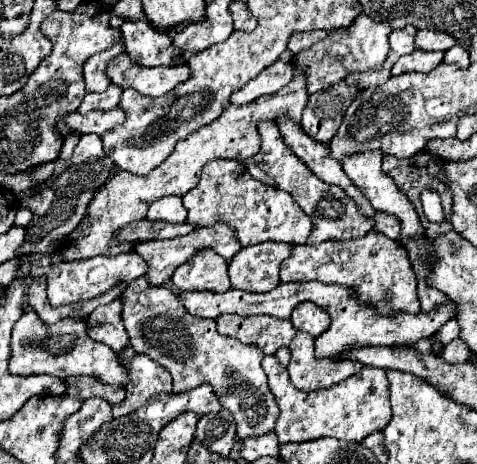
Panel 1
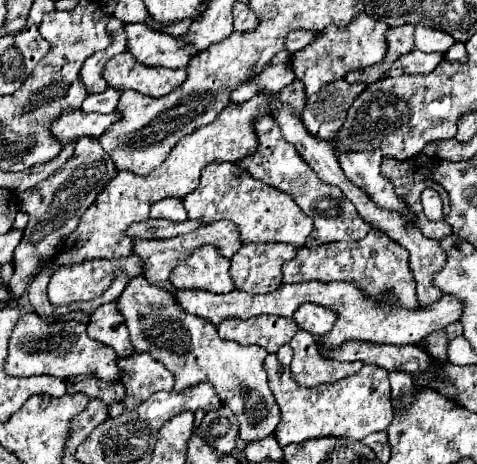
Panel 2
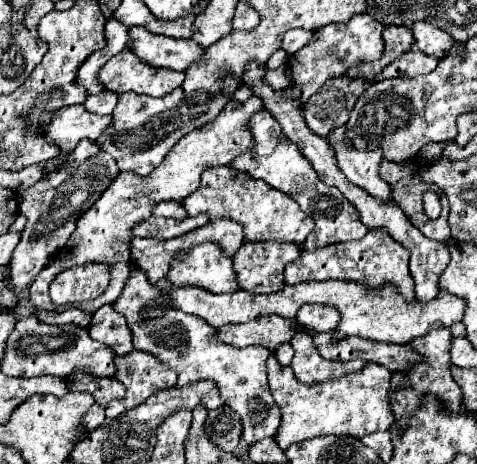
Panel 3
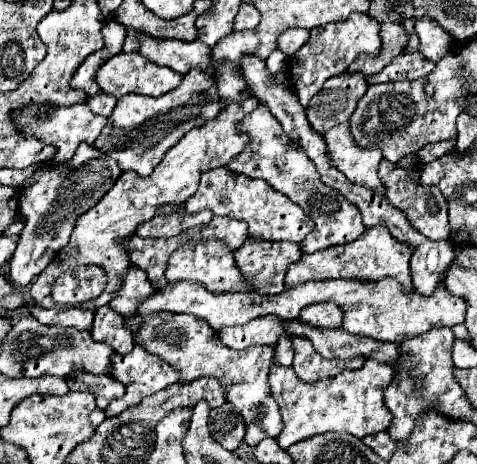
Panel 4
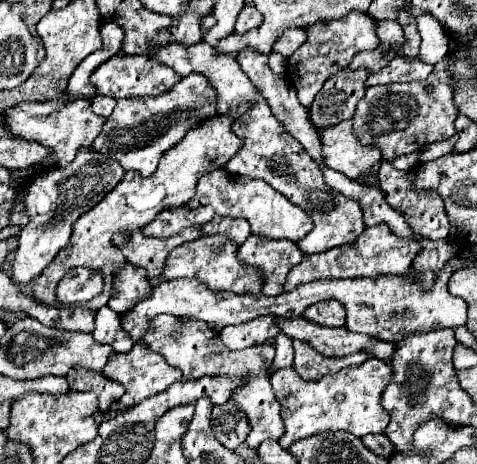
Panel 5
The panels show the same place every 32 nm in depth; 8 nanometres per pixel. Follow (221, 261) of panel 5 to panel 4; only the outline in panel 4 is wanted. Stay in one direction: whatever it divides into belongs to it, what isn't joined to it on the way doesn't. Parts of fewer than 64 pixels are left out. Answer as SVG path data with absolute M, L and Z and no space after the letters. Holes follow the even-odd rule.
M208 238L194 244L184 244L184 248L172 252L164 276L168 282L196 280L204 284L210 292L250 292L248 282L244 282L244 276L236 264L234 252L220 238Z

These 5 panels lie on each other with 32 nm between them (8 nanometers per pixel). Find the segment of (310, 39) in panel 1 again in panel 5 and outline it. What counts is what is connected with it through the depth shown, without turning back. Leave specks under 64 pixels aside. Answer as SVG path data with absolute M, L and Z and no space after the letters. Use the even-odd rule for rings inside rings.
M288 28L280 38L276 38L272 52L278 52L284 58L288 58L298 46L304 44L304 40L306 40L306 32L302 28Z

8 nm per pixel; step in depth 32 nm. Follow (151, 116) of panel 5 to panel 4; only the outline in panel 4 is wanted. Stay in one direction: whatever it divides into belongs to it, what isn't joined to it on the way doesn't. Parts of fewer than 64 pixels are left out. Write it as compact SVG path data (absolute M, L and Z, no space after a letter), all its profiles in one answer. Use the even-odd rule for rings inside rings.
M190 70L182 82L162 94L160 98L148 96L124 96L118 100L114 112L108 118L108 124L96 138L94 146L100 152L112 156L122 170L134 170L140 176L150 176L160 164L162 156L178 144L178 140L192 128L202 126L206 120L218 116L220 102L216 96L214 78L200 70Z

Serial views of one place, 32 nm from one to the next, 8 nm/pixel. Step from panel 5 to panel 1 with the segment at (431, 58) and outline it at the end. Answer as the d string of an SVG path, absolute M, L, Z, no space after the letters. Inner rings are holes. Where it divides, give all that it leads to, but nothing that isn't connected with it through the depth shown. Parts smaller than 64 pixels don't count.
M418 30L416 32L416 48L426 50L426 52L434 52L434 50L446 52L454 44L458 44L458 40L450 38L448 34L442 34L442 32L434 32L434 30Z

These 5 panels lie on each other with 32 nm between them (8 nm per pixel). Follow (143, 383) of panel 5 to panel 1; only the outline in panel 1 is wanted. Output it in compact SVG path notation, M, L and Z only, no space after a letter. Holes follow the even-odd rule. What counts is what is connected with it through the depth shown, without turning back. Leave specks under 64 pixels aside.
M136 354L132 360L124 360L122 366L128 370L126 398L112 406L112 416L124 416L140 408L156 392L172 392L172 376L166 368L150 360L146 354Z

